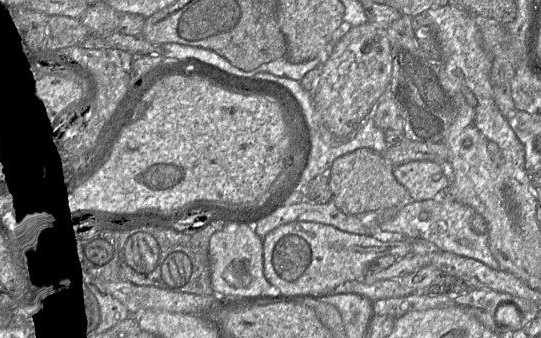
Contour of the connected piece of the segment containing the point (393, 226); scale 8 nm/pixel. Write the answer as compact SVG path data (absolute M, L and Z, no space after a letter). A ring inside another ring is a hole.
M447 196L436 197L430 200L414 201L406 205L393 219L377 227L383 231L401 233L409 238L432 242L441 251L472 258L492 269L501 270L498 261L489 249L487 232L478 234L471 227L471 219L474 214L474 209L468 205ZM461 239L467 240L467 246L460 244Z

